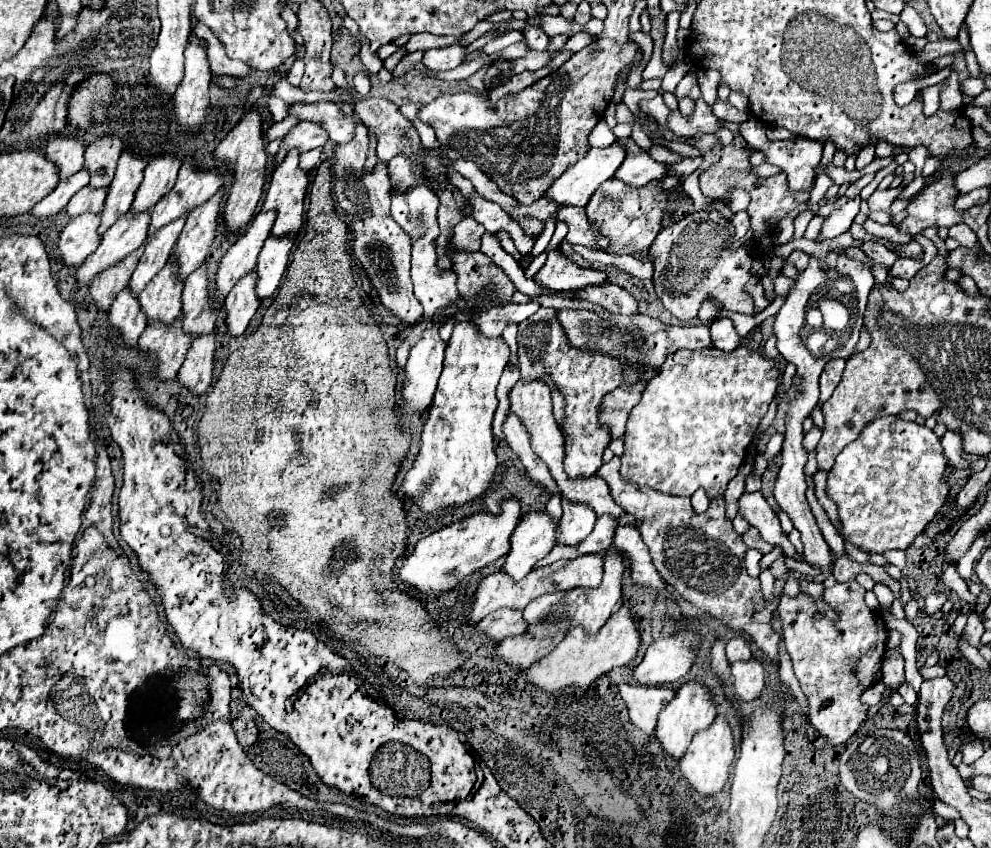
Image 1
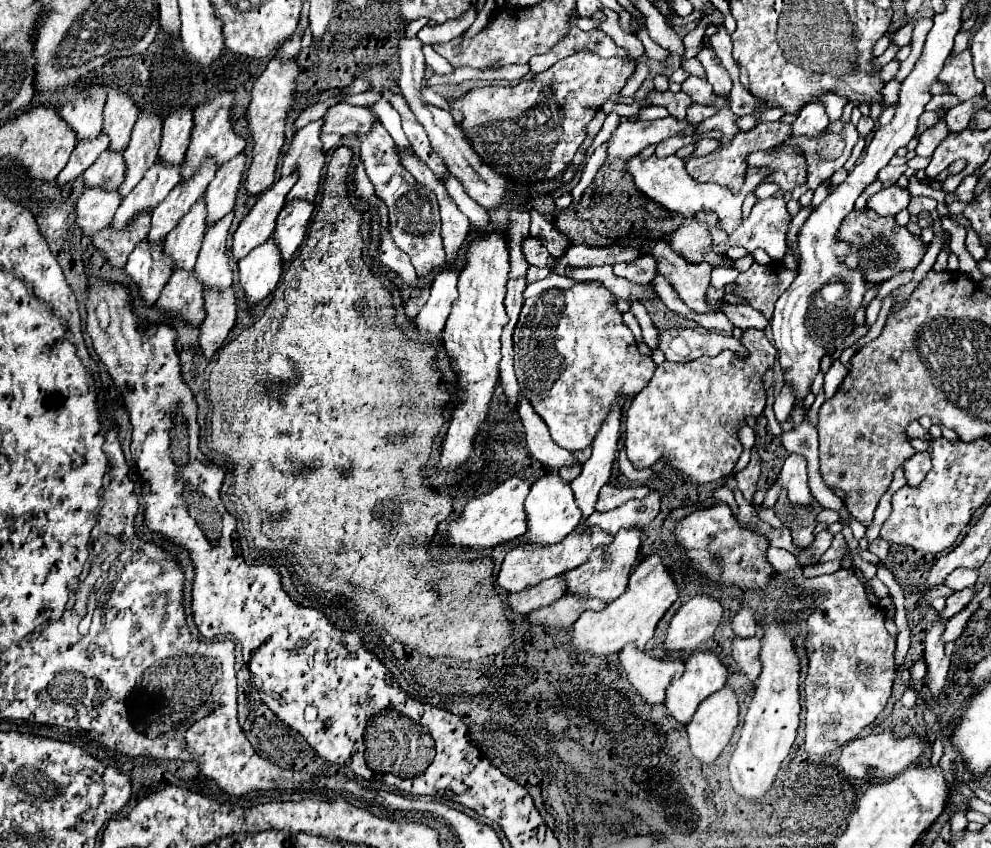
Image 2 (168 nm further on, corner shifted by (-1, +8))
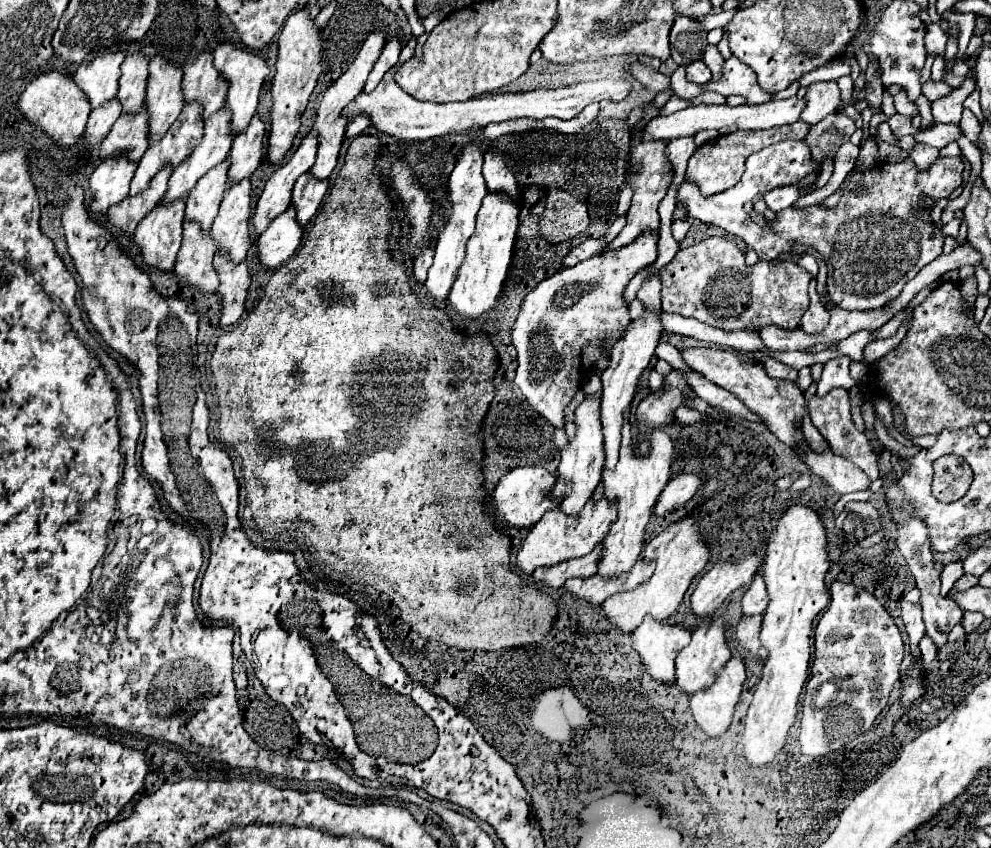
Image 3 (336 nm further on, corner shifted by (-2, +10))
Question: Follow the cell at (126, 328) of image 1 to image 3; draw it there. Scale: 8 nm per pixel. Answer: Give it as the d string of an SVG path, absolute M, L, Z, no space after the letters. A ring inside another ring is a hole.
M177 199L169 205L157 205L137 227L133 243L139 249L143 261L163 273L169 273L175 265L175 255L183 241L183 215L185 199Z

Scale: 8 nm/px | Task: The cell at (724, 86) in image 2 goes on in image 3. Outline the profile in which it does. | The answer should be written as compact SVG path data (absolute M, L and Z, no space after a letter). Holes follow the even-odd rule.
M677 15L671 27L671 57L677 65L689 65L695 59L703 59L703 49L707 47L707 31L699 21Z

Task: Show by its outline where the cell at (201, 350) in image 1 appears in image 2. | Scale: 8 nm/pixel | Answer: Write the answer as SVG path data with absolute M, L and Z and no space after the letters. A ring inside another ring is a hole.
M232 287L224 291L204 291L206 319L200 327L200 347L202 353L212 359L212 355L222 347L230 329L236 321L236 293Z

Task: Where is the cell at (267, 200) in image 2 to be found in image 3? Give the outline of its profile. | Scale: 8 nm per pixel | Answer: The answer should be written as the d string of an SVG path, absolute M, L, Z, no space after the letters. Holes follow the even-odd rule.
M311 131L307 137L303 137L299 149L295 155L279 167L265 183L265 189L257 201L255 215L253 215L253 225L255 225L255 235L261 237L267 229L267 225L279 217L289 205L291 205L291 189L293 183L299 175L311 169L315 163L315 153L317 153L317 133Z

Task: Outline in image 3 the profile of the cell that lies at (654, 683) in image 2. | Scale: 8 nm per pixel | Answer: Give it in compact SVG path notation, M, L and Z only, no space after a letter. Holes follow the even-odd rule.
M651 617L631 633L633 649L643 661L643 669L663 685L673 685L675 681L675 657L689 645L691 633L677 625L657 623Z

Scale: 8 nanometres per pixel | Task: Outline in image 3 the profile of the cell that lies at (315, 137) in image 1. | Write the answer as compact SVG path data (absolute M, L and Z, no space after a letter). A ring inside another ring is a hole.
M385 81L375 87L371 93L359 93L351 105L347 105L347 123L355 121L359 115L367 115L371 121L371 127L379 133L393 135L397 139L435 139L443 135L457 135L465 131L477 131L485 127L487 123L499 123L509 119L545 119L545 117L559 117L559 119L573 119L577 117L583 107L587 107L593 101L613 99L621 101L629 95L631 85L627 81L589 81L589 83L575 83L559 89L535 89L527 93L495 93L487 95L483 99L469 99L463 103L431 103L431 101L415 101L409 93L399 89L395 81Z

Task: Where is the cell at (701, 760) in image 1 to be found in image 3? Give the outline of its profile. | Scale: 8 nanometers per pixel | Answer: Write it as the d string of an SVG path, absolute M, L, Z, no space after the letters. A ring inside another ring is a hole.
M731 657L731 661L727 661L725 669L719 673L717 681L705 691L699 691L691 697L689 701L691 713L695 717L697 727L701 727L707 737L717 739L729 729L733 721L733 709L741 695L743 681L745 681L743 659Z

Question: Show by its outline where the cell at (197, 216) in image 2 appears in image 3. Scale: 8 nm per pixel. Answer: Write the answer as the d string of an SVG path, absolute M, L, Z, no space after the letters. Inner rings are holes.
M227 161L213 167L207 177L201 177L197 187L191 191L185 207L185 219L197 221L207 233L211 229L211 223L219 211L219 203L227 189Z

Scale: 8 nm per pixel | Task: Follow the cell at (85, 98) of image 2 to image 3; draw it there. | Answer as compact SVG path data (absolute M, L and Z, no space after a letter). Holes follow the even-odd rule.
M93 53L77 67L73 81L87 97L91 109L97 109L97 105L115 97L123 59L123 53Z

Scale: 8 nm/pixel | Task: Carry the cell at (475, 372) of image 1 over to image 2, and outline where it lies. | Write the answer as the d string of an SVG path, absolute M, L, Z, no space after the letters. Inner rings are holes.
M492 231L486 237L474 239L466 249L466 263L458 279L458 299L452 305L446 327L442 331L444 347L454 359L452 369L458 375L458 407L452 413L452 421L442 445L442 455L438 467L454 469L466 463L472 453L472 441L478 433L482 421L486 419L492 391L498 381L498 363L500 363L500 335L506 325L504 297L506 281L510 273L508 245L502 231Z

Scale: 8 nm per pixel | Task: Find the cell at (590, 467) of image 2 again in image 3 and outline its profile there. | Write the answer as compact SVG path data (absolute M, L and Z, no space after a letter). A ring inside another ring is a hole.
M653 273L643 287L639 289L637 297L649 307L649 313L643 319L635 319L629 329L625 331L623 339L619 339L611 351L611 365L601 373L601 381L603 381L603 395L601 395L601 425L603 425L603 437L605 437L605 469L613 469L617 465L619 459L619 447L621 447L621 429L625 423L625 411L629 409L635 389L637 389L637 381L643 375L643 371L649 367L649 361L655 353L655 347L659 343L659 335L663 333L663 325L657 317L659 311L659 293L661 293L661 285L659 285L659 273Z

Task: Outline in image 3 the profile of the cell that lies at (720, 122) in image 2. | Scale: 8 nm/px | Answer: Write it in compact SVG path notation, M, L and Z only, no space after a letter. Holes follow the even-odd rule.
M707 45L703 61L709 67L712 73L712 80L718 81L722 76L722 67L724 64L724 58L719 52L717 46Z

